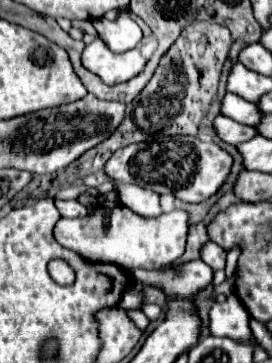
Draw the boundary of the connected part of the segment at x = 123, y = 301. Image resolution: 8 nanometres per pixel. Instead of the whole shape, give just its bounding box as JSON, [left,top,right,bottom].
[118,292,142,310]

